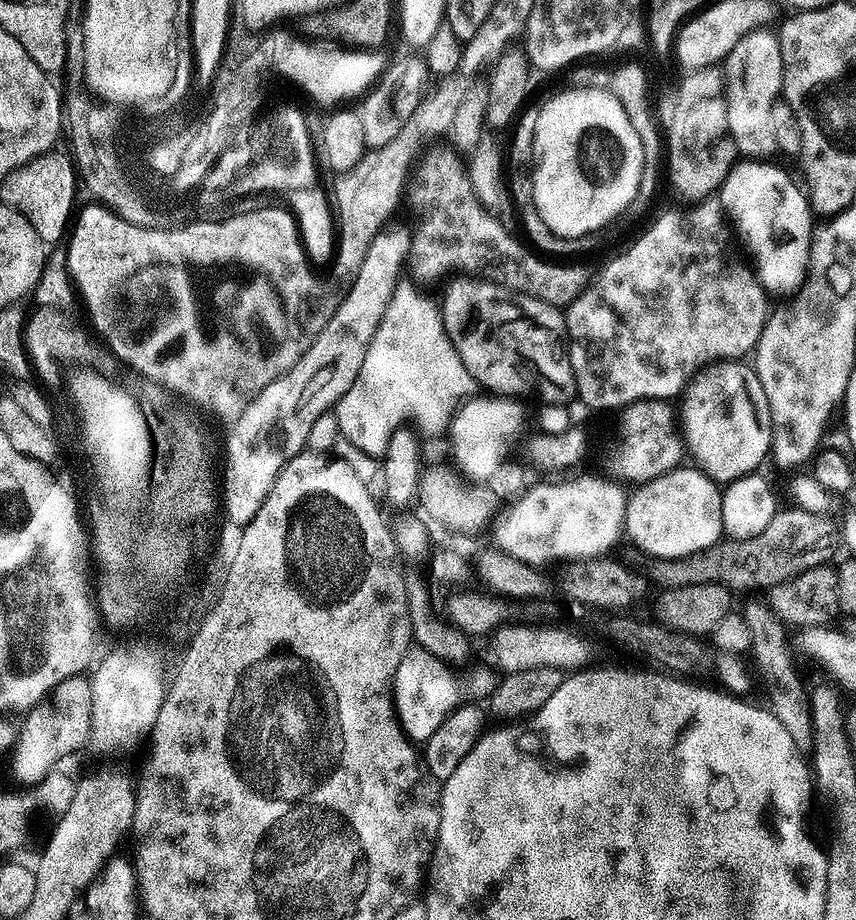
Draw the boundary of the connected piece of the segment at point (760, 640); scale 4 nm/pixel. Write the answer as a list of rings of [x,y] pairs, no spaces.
[[[767,599],[748,600],[742,607],[742,614],[746,618],[746,626],[750,626],[750,638],[752,639],[751,659],[756,659],[755,671],[760,671],[769,680],[769,688],[772,690],[771,711],[775,713],[786,726],[790,738],[794,738],[794,746],[802,754],[811,753],[812,750],[812,713],[810,711],[810,696],[800,682],[800,676],[792,665],[792,652],[788,649],[788,632],[783,620],[779,620],[774,614]]]

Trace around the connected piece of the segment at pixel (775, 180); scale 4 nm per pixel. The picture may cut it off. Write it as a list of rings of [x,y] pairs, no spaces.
[[[741,159],[720,185],[718,199],[742,244],[744,239],[743,247],[746,252],[748,247],[747,255],[764,291],[792,294],[808,277],[814,213],[805,189],[799,183],[796,185],[778,165],[768,163],[772,162]]]

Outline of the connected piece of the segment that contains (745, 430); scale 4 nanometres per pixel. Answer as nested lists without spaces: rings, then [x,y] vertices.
[[[725,360],[719,364],[713,364],[697,379],[690,384],[687,390],[683,393],[682,401],[684,400],[684,412],[682,408],[682,416],[688,419],[688,432],[686,428],[686,448],[693,456],[695,463],[698,465],[701,472],[705,472],[711,480],[717,482],[727,482],[729,480],[737,480],[743,476],[755,473],[756,468],[763,460],[769,459],[772,451],[772,423],[770,422],[770,402],[766,402],[766,390],[762,390],[762,382],[758,382],[758,374],[755,367],[751,363],[741,362],[740,360]]]

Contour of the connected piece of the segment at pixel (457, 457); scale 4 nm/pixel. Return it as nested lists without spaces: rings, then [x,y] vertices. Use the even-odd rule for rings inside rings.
[[[485,396],[486,398],[471,397],[457,409],[452,417],[448,431],[448,448],[456,448],[450,454],[453,465],[457,468],[464,466],[468,472],[478,474],[478,482],[491,481],[494,476],[490,468],[496,462],[506,462],[514,444],[514,432],[524,428],[526,416],[521,401],[513,397]]]

